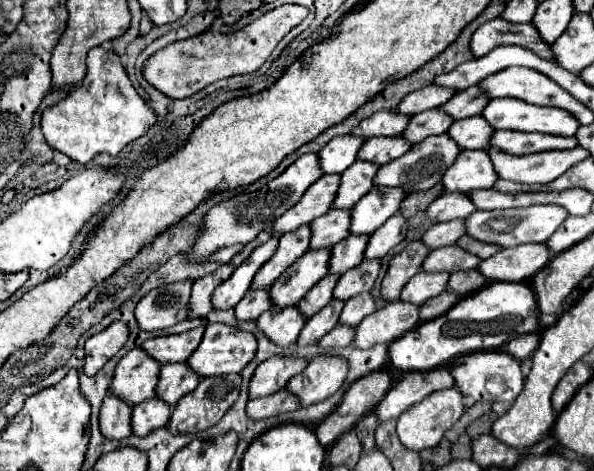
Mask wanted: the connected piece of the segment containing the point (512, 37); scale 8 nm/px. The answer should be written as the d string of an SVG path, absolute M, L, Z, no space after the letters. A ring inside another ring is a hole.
M494 18L486 24L482 24L474 36L472 36L472 54L476 58L488 54L490 50L494 50L496 46L506 46L506 44L516 44L522 48L528 48L532 52L536 52L538 56L552 60L552 48L548 42L540 40L540 32L536 30L536 26L532 22L528 24L512 24L504 18Z

